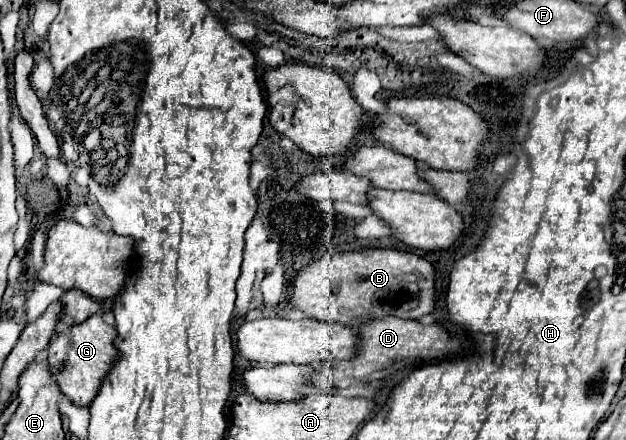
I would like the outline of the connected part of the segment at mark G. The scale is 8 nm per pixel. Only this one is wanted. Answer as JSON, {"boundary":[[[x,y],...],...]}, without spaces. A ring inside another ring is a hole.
{"boundary":[[[95,313],[87,321],[69,327],[65,333],[57,333],[55,339],[49,343],[47,361],[51,365],[51,375],[57,381],[61,393],[67,395],[73,403],[87,407],[97,395],[103,377],[117,359],[117,349],[113,345],[113,339],[115,339],[115,327],[107,325],[101,313]]]}

